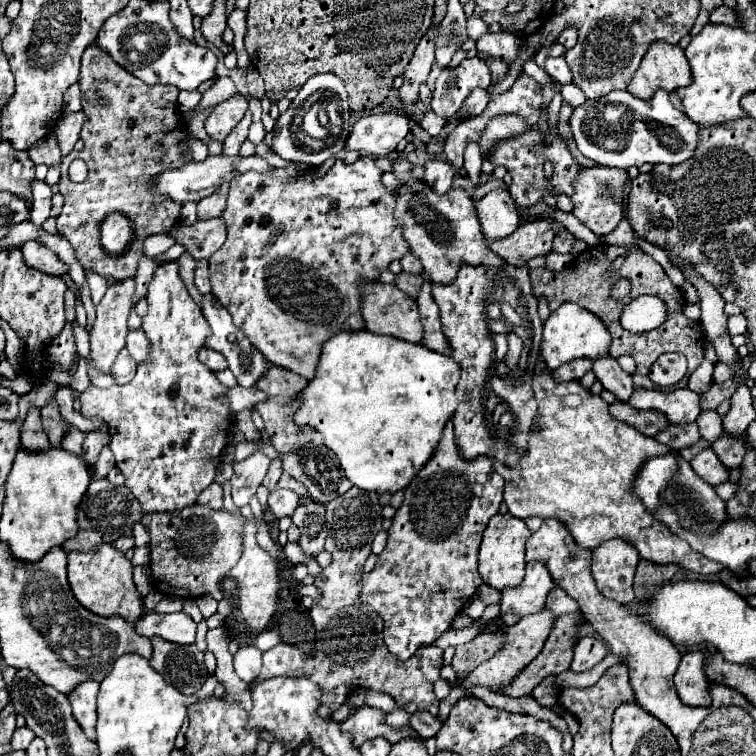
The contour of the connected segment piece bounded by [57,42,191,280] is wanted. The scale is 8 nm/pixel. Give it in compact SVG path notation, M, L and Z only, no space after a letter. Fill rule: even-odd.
M95 42L83 52L79 84L85 112L81 140L85 146L77 156L85 160L89 174L85 182L75 184L67 170L61 170L59 192L65 204L57 218L57 228L67 236L85 270L123 280L135 276L137 260L143 256L143 238L167 232L179 222L179 204L167 196L147 192L147 180L151 176L159 174L163 168L177 168L191 160L187 148L181 146L187 138L187 130L177 114L179 88L143 84L125 68L119 68L119 64L115 64ZM111 212L121 212L133 222L131 248L117 256L103 250L99 240L101 220Z

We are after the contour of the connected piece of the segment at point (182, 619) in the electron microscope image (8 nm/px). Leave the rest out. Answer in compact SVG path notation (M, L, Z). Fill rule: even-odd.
M173 612L173 614L145 614L135 622L137 634L143 634L147 638L161 636L167 642L175 644L191 644L195 642L195 630L197 624L193 618L185 612Z

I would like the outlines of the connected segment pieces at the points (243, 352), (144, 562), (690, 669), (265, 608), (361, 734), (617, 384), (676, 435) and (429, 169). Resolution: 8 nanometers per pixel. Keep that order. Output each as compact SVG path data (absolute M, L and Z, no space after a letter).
M205 294L201 304L203 304L203 306L201 306L203 316L205 316L205 320L207 320L209 326L211 326L211 336L207 336L207 344L205 344L205 346L207 346L207 348L213 348L213 350L219 350L219 352L227 358L229 368L231 368L231 372L235 374L235 378L237 378L237 382L239 382L241 386L253 386L255 380L267 370L269 362L261 356L261 352L257 352L257 350L251 346L251 342L247 340L247 336L245 336L243 332L239 332L239 328L237 328L237 326L233 324L233 320L231 320L227 308L223 308L223 306L219 304L219 300L215 300L213 294Z
M147 546L135 548L135 554L131 558L131 564L133 566L149 566L149 548Z
M693 650L683 654L675 672L675 688L683 704L701 706L711 702L707 698L707 678L703 672L703 652Z
M247 522L243 526L243 552L239 562L231 568L229 578L237 582L237 598L239 598L239 610L245 618L245 622L255 628L263 630L271 616L275 614L275 604L277 604L277 594L279 594L279 578L277 578L277 562L275 558L265 552L257 540L255 540L255 524Z
M361 706L357 708L345 722L341 722L341 732L349 734L355 746L361 746L367 740L373 740L377 736L389 740L395 744L397 740L415 734L409 726L401 730L393 730L385 724L385 712L371 708L371 706Z
M607 354L599 360L593 360L593 372L609 392L613 392L621 402L627 402L627 398L633 392L633 380L631 374L623 372L615 358Z
M683 424L683 426L671 426L671 430L661 432L657 438L661 444L669 444L673 450L681 450L693 446L701 438L701 434L697 424Z
M431 158L425 164L425 182L439 194L447 192L451 188L451 180L455 176L455 170L447 160L441 158Z

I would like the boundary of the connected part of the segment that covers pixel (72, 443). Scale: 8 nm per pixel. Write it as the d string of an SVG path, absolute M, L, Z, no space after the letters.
M71 428L69 432L67 432L67 436L63 438L63 444L61 444L67 452L73 452L73 454L77 454L77 456L81 456L83 454L83 434L81 434L81 430L77 430L77 428Z

